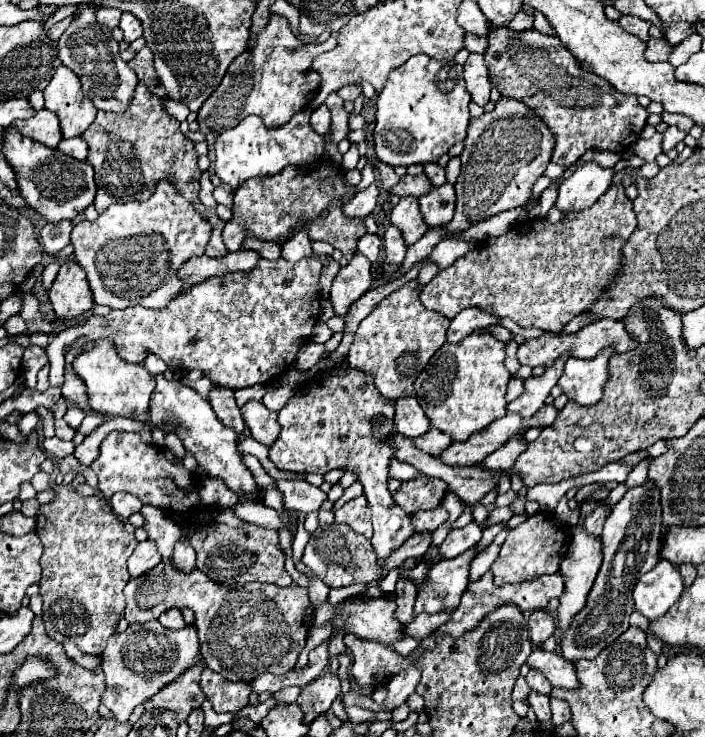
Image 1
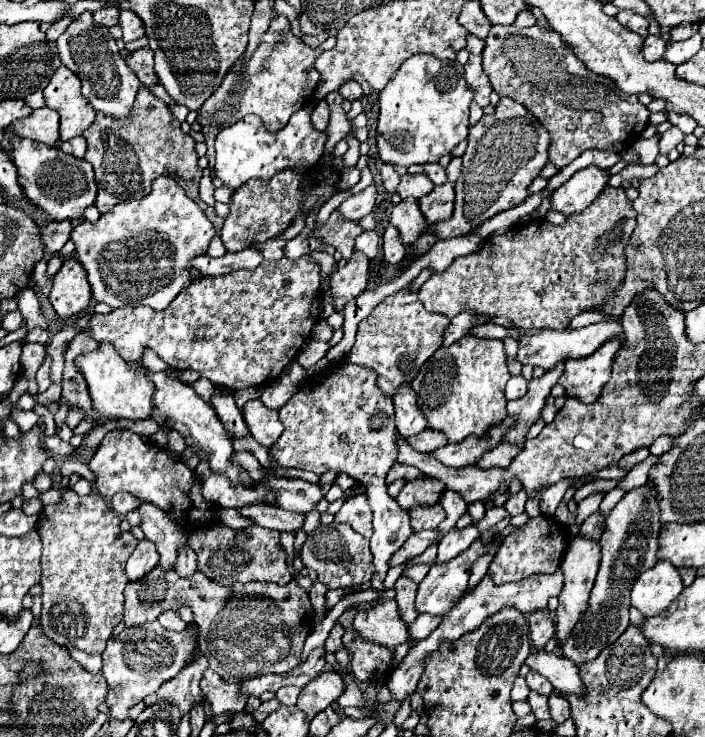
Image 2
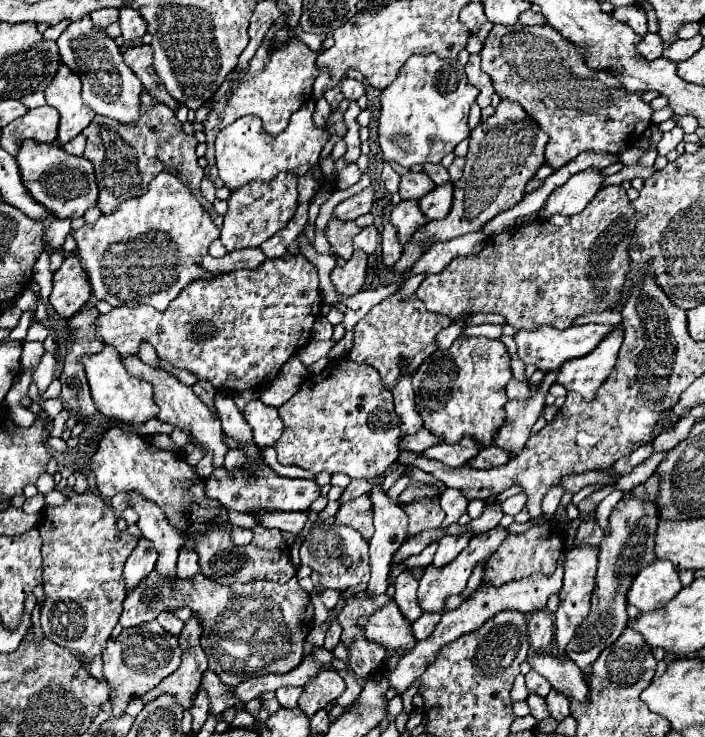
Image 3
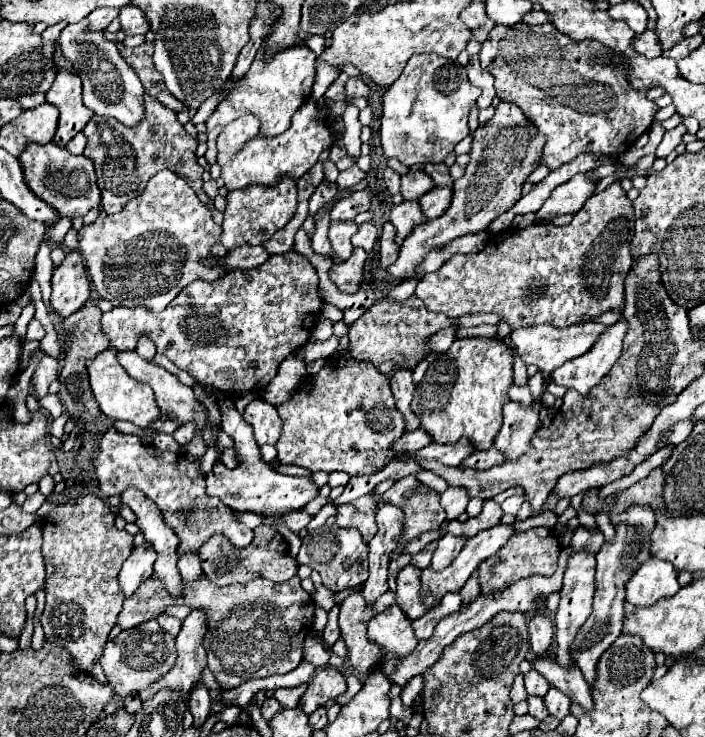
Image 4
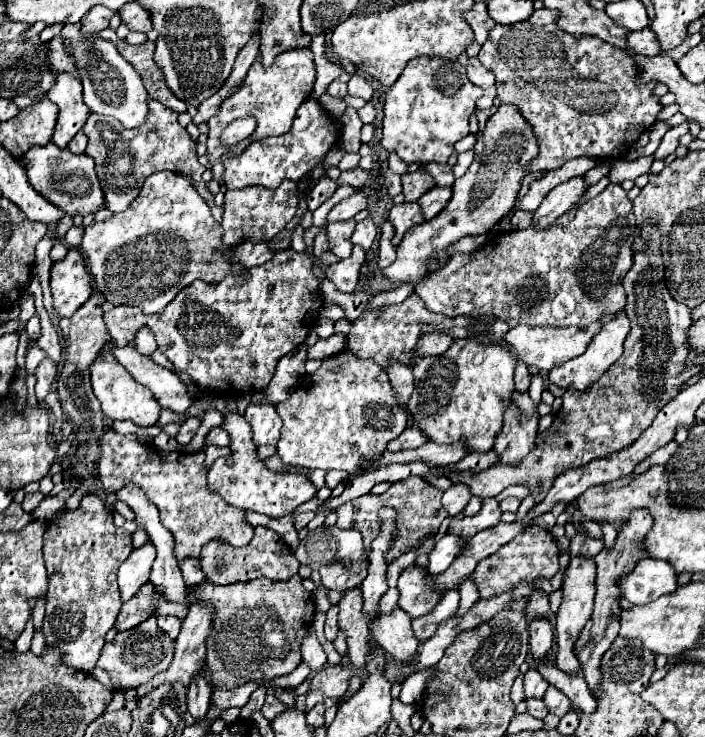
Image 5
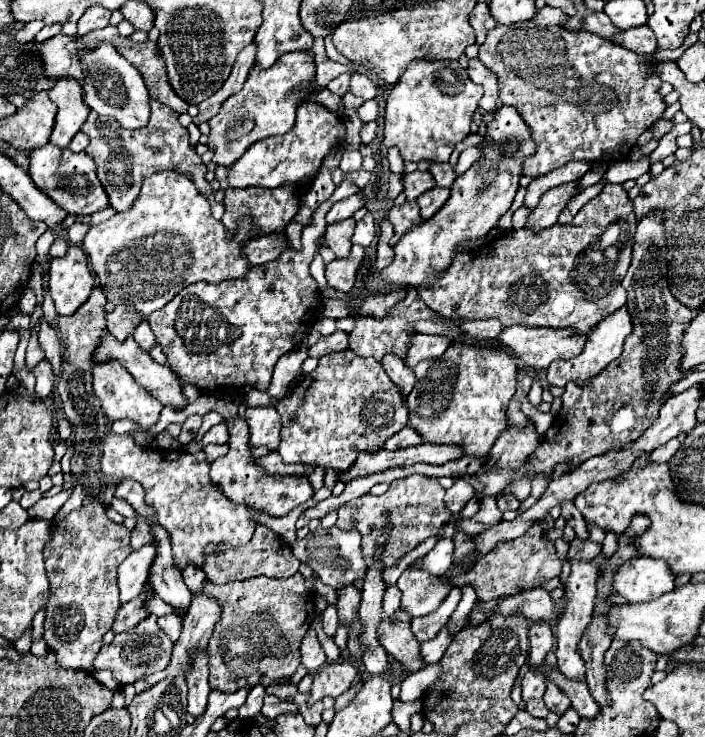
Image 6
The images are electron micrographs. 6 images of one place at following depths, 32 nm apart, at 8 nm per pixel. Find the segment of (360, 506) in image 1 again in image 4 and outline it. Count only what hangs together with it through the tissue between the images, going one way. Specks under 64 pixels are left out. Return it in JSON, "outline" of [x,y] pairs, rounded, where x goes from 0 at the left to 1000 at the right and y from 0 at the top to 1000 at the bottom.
{"outline":[[[519,670],[511,673],[508,678],[502,681],[494,681],[488,687],[479,689],[477,695],[477,714],[482,716],[505,716],[516,735],[522,738],[533,722],[536,722],[536,714],[533,714],[533,692],[536,692],[539,681],[530,670]]]}

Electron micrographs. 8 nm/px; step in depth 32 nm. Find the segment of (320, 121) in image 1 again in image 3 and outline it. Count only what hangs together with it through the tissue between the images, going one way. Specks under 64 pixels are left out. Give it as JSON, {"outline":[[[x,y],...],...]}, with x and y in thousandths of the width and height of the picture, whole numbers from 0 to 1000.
{"outline":[[[454,133],[454,136],[448,138],[448,157],[445,157],[448,171],[460,174],[460,171],[462,171],[462,160],[465,160],[465,157],[468,157],[468,141],[462,138],[462,133]]]}

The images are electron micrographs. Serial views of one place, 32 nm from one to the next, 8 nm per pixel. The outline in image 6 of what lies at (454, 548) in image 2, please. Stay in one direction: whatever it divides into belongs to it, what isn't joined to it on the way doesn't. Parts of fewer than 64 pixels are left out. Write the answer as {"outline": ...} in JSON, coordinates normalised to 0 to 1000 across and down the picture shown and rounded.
{"outline":[[[627,730],[604,754],[587,760],[582,771],[596,771],[610,776],[613,782],[630,782],[641,765],[641,730]]]}

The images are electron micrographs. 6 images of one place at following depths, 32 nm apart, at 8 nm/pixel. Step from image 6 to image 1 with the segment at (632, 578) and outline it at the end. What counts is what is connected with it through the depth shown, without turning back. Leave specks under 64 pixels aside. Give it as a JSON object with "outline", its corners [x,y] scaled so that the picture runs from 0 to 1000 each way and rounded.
{"outline":[[[936,760],[922,776],[908,782],[896,811],[902,828],[925,841],[942,836],[942,830],[965,811],[967,801],[970,790],[962,771],[948,760]]]}

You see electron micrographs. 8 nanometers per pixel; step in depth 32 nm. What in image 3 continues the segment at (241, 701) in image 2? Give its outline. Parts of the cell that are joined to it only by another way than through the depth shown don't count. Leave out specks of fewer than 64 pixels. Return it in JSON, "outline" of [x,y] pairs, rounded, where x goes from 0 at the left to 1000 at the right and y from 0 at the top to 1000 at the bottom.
{"outline":[[[292,909],[292,920],[287,923],[287,931],[292,934],[292,939],[298,944],[298,966],[301,969],[315,969],[321,961],[338,961],[338,963],[346,961],[340,955],[340,950],[329,947],[329,934],[312,928],[309,917],[301,915],[298,909]]]}

